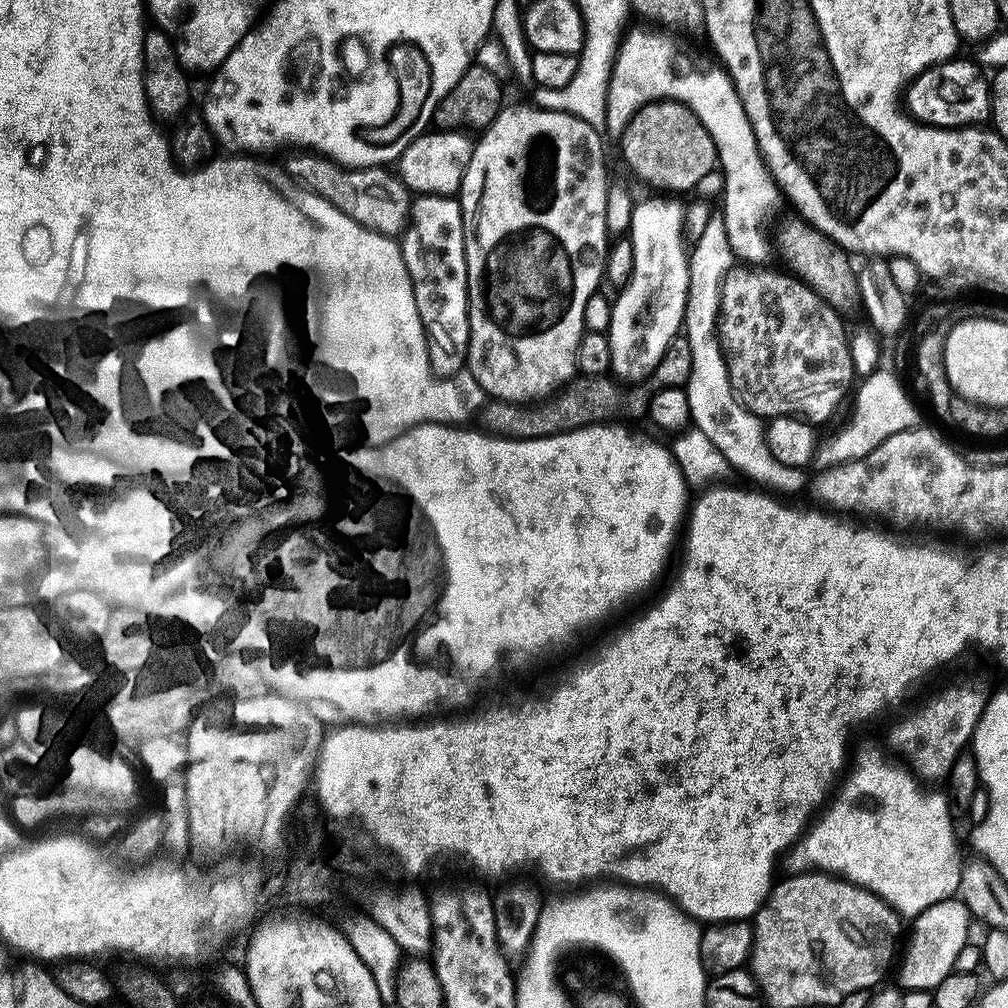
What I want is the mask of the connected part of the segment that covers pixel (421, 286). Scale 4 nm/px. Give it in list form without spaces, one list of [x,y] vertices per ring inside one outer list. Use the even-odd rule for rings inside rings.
[[[420,194],[411,201],[406,224],[399,237],[400,253],[406,262],[418,306],[418,318],[428,338],[428,359],[440,378],[452,378],[468,359],[468,267],[464,253],[464,215],[455,195]]]

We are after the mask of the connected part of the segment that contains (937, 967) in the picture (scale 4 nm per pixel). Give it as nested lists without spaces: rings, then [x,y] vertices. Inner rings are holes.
[[[953,898],[943,900],[934,906],[930,906],[921,915],[911,921],[912,937],[908,940],[908,949],[903,949],[900,964],[900,981],[901,989],[909,988],[927,988],[935,990],[946,978],[954,971],[954,958],[966,945],[970,943],[968,936],[968,927],[974,924],[972,913],[964,905],[963,900]],[[904,956],[904,961],[903,960]]]

